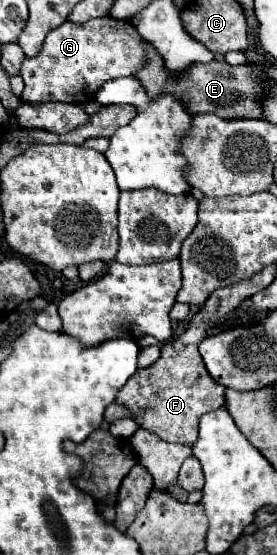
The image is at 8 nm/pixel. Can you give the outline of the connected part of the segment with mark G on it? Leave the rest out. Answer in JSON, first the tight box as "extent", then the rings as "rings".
{"extent":[20,17,144,103],"rings":[[[114,17],[90,19],[82,25],[62,23],[52,29],[36,57],[26,57],[20,67],[24,79],[22,101],[26,103],[48,103],[48,101],[68,101],[86,103],[92,101],[98,87],[116,77],[132,75],[144,63],[144,47],[138,45],[138,31],[130,21],[120,21]]]}

